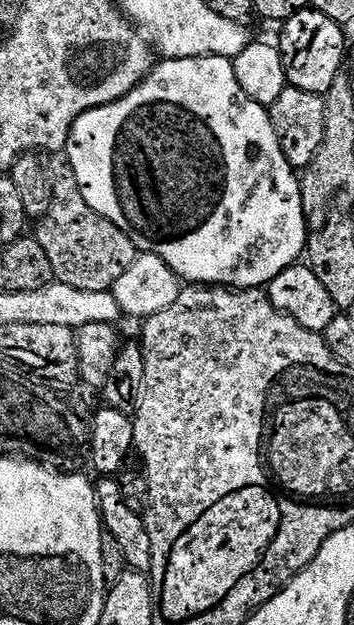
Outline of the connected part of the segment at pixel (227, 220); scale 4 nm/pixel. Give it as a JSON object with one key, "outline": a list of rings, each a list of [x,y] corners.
{"outline":[[[195,60],[194,62],[186,62],[185,64],[153,64],[145,67],[145,72],[137,71],[133,75],[132,83],[120,93],[119,96],[113,100],[107,100],[105,104],[99,104],[93,108],[82,110],[78,114],[74,114],[74,118],[70,118],[70,122],[64,127],[64,138],[62,141],[62,153],[64,152],[64,164],[62,164],[63,171],[68,174],[68,181],[74,186],[74,194],[78,194],[78,202],[82,202],[82,206],[90,214],[94,214],[94,218],[98,218],[102,222],[106,222],[106,226],[110,226],[124,241],[128,243],[129,248],[135,250],[137,253],[148,253],[156,255],[173,269],[178,277],[183,278],[188,282],[195,282],[197,284],[218,284],[225,288],[239,290],[241,288],[264,288],[271,284],[275,276],[293,267],[300,259],[300,233],[302,231],[302,223],[300,224],[300,216],[302,220],[302,205],[298,199],[297,189],[294,187],[294,180],[290,175],[289,169],[284,168],[282,161],[276,153],[274,142],[268,133],[268,125],[265,117],[259,112],[253,111],[250,106],[246,106],[240,98],[238,98],[238,90],[234,90],[230,74],[227,67],[219,60]]]}

